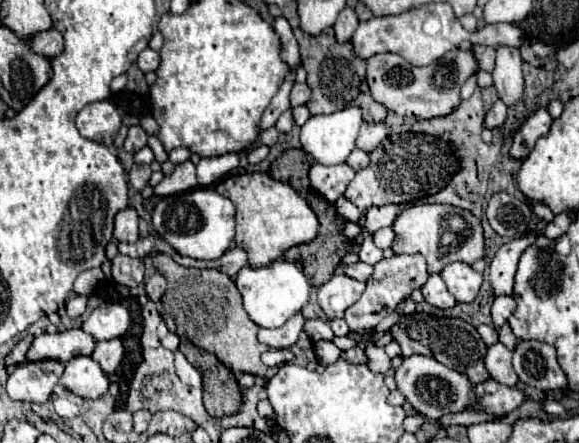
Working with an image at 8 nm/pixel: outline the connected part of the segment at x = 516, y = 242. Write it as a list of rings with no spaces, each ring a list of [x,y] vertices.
[[[541,221],[535,227],[533,235],[513,239],[513,241],[501,245],[501,249],[495,253],[495,257],[489,265],[489,283],[491,283],[491,289],[495,295],[511,295],[513,293],[513,277],[515,277],[515,269],[517,269],[521,251],[525,251],[525,247],[529,247],[529,243],[533,243],[535,235],[543,227],[545,227],[545,221]]]

